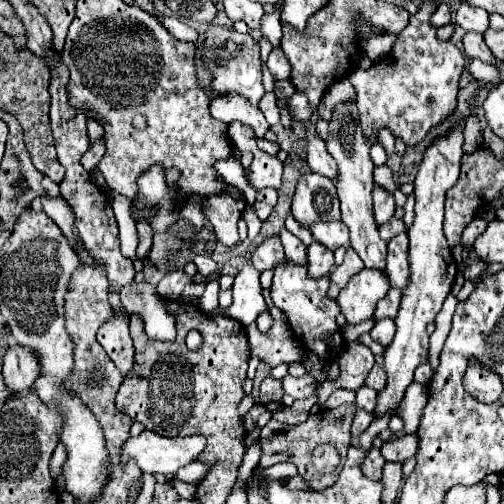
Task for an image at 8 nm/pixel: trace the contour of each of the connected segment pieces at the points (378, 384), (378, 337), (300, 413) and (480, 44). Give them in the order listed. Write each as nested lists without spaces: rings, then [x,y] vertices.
[[[375,364],[371,368],[371,372],[369,372],[367,380],[365,380],[365,386],[371,386],[377,392],[381,392],[387,386],[387,374],[385,374],[385,370],[379,364]]]
[[[383,318],[383,320],[377,320],[377,324],[373,326],[373,330],[369,332],[371,338],[383,346],[389,346],[391,340],[393,340],[393,334],[395,334],[395,322],[389,320],[389,318]]]
[[[315,396],[305,398],[305,400],[295,400],[295,404],[293,404],[293,406],[283,408],[283,410],[275,412],[275,414],[273,414],[273,418],[275,418],[275,420],[279,420],[279,422],[287,422],[287,424],[301,424],[301,422],[305,422],[305,420],[307,420],[309,410],[311,410],[311,406],[313,406],[313,404],[315,404]]]
[[[467,32],[463,36],[463,50],[465,50],[467,58],[479,58],[487,64],[495,64],[495,56],[487,48],[483,34],[479,34],[479,32]]]

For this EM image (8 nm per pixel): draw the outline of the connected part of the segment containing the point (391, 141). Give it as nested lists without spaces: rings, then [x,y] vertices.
[[[381,128],[379,132],[377,132],[377,142],[379,144],[383,144],[383,148],[387,150],[387,154],[393,154],[393,146],[395,146],[395,138],[393,138],[393,134],[391,134],[391,130],[389,128]]]

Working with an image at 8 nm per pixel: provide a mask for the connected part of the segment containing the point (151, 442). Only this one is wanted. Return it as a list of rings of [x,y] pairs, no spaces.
[[[143,430],[137,438],[129,438],[123,444],[121,460],[123,464],[135,460],[143,472],[163,474],[171,478],[181,466],[193,462],[203,448],[205,448],[203,436],[165,438],[155,432]]]

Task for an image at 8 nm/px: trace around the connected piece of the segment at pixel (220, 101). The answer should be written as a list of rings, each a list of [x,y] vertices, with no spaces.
[[[227,94],[227,96],[215,96],[211,102],[211,114],[213,118],[231,124],[239,120],[241,124],[249,124],[255,130],[255,136],[261,138],[269,130],[265,116],[259,108],[251,106],[243,96],[239,94]]]

